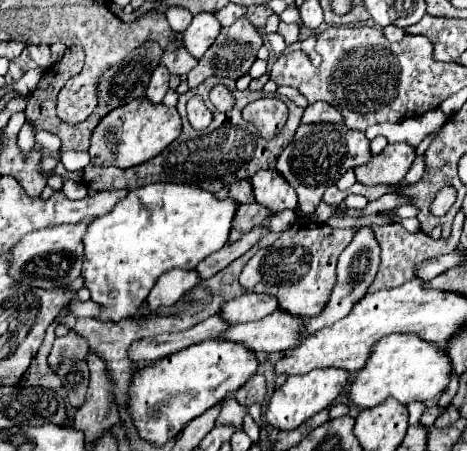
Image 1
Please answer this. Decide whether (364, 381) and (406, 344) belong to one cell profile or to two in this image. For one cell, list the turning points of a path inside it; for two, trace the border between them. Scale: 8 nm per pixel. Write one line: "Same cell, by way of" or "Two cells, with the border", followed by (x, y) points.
Same cell, by way of (376, 374)

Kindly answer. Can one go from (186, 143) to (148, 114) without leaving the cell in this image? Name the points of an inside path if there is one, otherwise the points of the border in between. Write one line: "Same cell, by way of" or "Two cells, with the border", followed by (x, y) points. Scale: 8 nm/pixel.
Two cells, with the border (129, 168), (153, 159), (162, 151), (165, 151), (166, 147), (171, 145), (181, 135), (183, 123), (178, 111)

